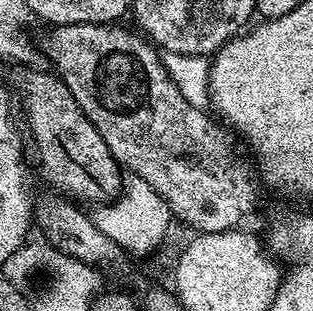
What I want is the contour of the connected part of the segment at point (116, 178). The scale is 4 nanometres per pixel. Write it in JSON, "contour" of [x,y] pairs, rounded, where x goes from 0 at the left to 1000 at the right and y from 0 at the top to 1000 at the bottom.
{"contour":[[[118,215],[83,219],[54,260],[54,286],[67,296],[80,389],[118,463],[118,518],[147,588],[173,595],[195,627],[246,653],[288,646],[288,662],[307,666],[364,643],[393,608],[387,534],[355,498],[342,460],[329,460],[329,434],[316,434],[265,370],[252,331],[240,331],[192,248],[173,232],[128,235],[125,225]]]}

